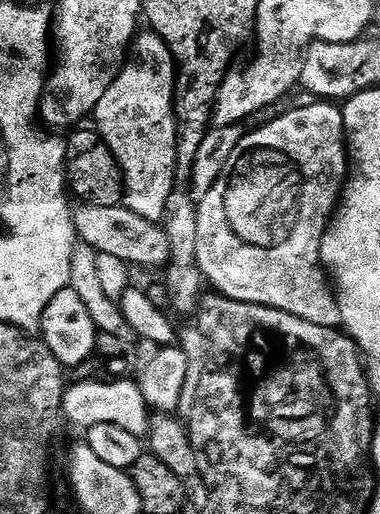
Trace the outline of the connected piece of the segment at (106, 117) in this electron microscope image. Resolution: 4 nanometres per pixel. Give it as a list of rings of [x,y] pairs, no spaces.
[[[153,31],[137,34],[132,53],[133,56],[134,53],[138,56],[138,62],[135,65],[127,64],[118,76],[111,80],[104,91],[104,99],[96,103],[92,121],[95,121],[93,124],[96,131],[118,160],[126,208],[136,211],[136,215],[144,215],[144,219],[161,222],[165,215],[168,195],[172,195],[176,184],[176,62],[165,39]]]

